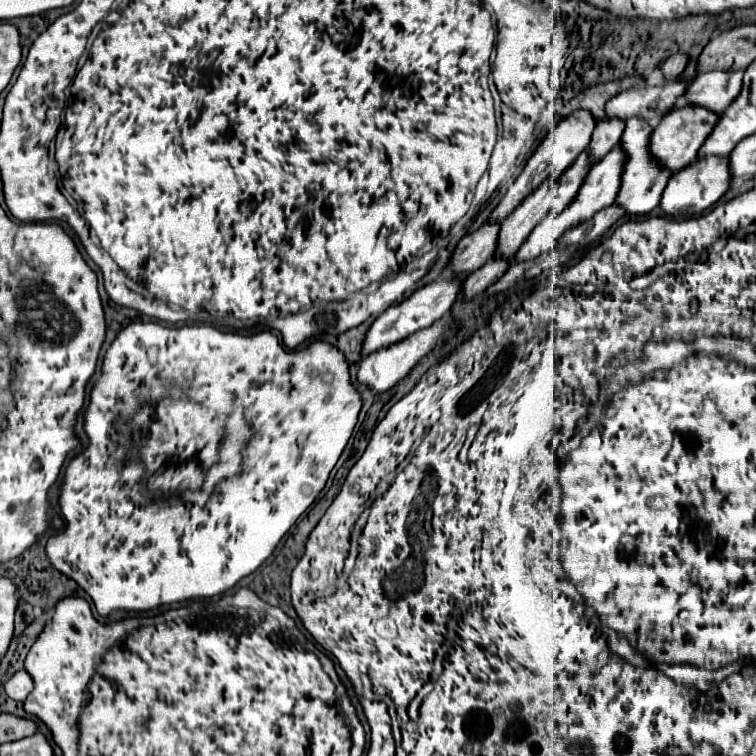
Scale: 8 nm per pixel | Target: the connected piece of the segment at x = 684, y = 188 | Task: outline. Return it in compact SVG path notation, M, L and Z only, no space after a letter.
M707 156L669 178L669 184L663 190L659 206L667 216L699 216L727 192L729 178L729 160L719 156Z

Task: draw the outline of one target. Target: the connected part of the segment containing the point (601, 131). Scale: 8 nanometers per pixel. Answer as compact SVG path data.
M621 120L597 122L591 142L587 146L589 152L593 152L593 164L597 164L597 160L601 160L601 156L605 156L605 152L609 152L613 146L619 144L623 130L625 130L625 124Z

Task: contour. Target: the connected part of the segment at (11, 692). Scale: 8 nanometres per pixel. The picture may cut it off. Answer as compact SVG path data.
M19 670L5 682L5 694L17 702L23 702L31 690L33 690L33 680L27 674L27 670Z

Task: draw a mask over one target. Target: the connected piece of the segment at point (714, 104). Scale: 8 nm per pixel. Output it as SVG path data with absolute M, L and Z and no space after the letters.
M705 72L697 74L689 88L685 90L685 100L699 108L709 108L709 112L723 112L735 96L741 92L743 72Z

